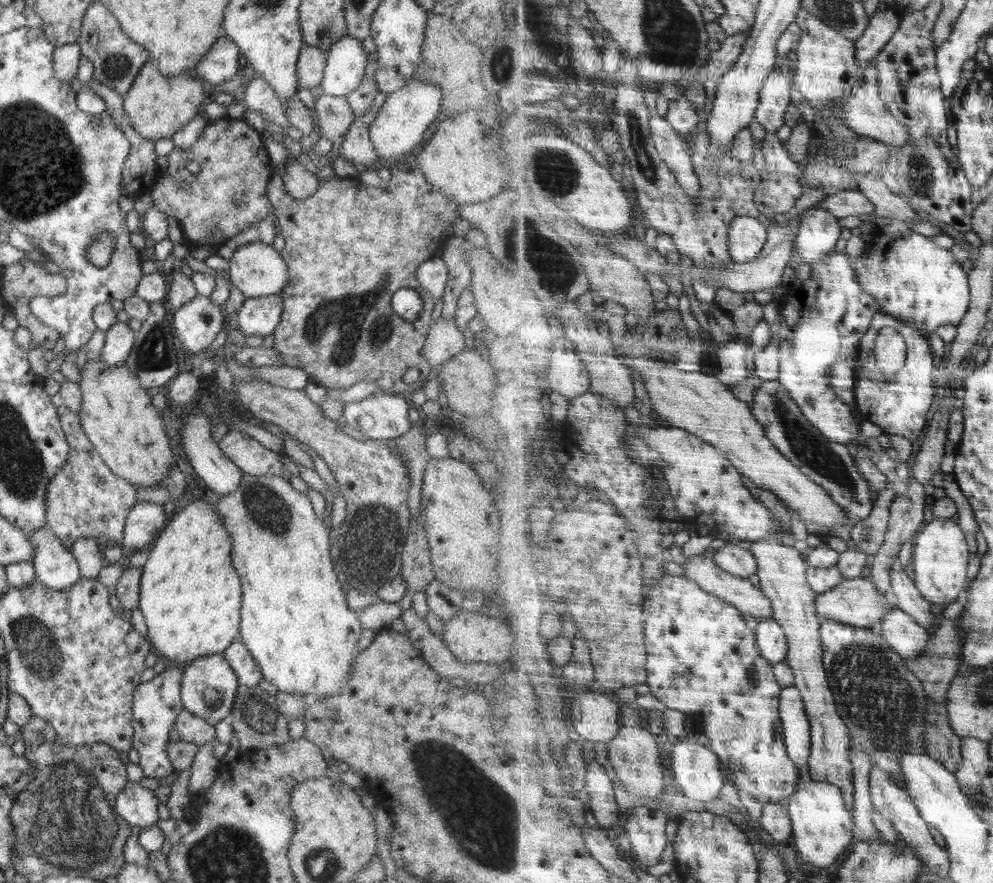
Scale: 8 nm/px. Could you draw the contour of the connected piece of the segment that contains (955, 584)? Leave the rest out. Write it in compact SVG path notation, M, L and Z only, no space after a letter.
M935 517L928 522L924 530L916 536L915 555L915 583L922 594L933 603L956 603L965 597L968 586L968 564L970 554L974 551L972 538L964 533L960 525L952 518L938 519Z

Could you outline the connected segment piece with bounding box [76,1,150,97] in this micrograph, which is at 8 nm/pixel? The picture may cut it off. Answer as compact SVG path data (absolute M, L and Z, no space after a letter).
M96 1L91 3L87 9L76 43L80 46L81 55L88 57L93 64L92 78L98 80L98 83L116 90L122 97L130 90L136 76L144 67L144 63L150 60L148 52L124 34L124 31L118 26L116 18L106 10L106 6L98 4Z

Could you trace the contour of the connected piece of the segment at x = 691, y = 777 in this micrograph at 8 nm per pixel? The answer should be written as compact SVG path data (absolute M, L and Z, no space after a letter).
M690 738L676 739L672 742L672 765L670 771L680 791L690 799L707 803L720 799L724 788L723 763L717 752L712 752L708 746Z

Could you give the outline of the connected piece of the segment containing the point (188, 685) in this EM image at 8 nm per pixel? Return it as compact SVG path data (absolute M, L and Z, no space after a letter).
M223 653L200 656L184 667L181 680L182 706L212 726L222 719L229 720L239 684L234 669L230 667Z

